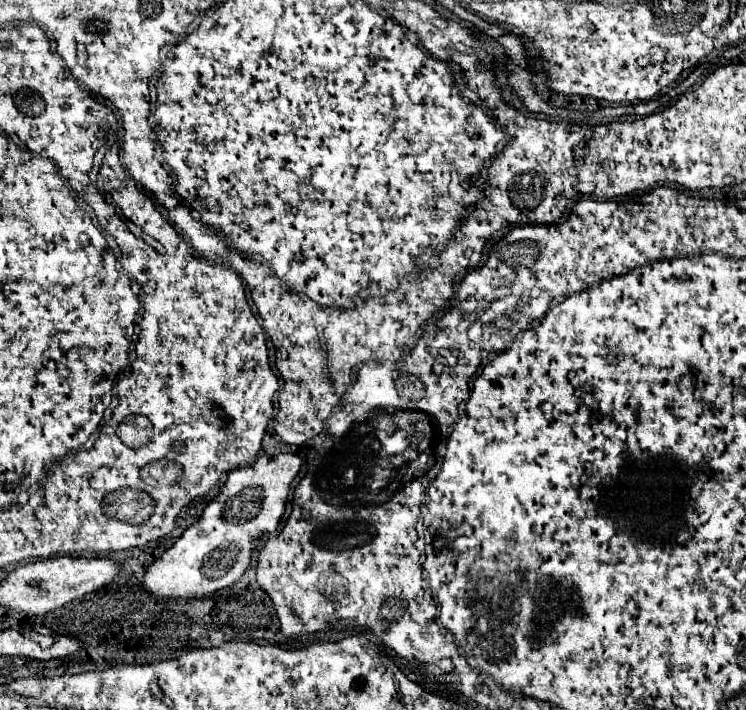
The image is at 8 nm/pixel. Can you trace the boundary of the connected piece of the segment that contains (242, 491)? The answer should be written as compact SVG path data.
M296 454L260 456L252 466L228 474L216 498L208 502L202 516L154 564L148 566L142 588L156 598L202 598L232 586L250 566L252 552L264 536L278 530L284 514L288 488L302 460Z

